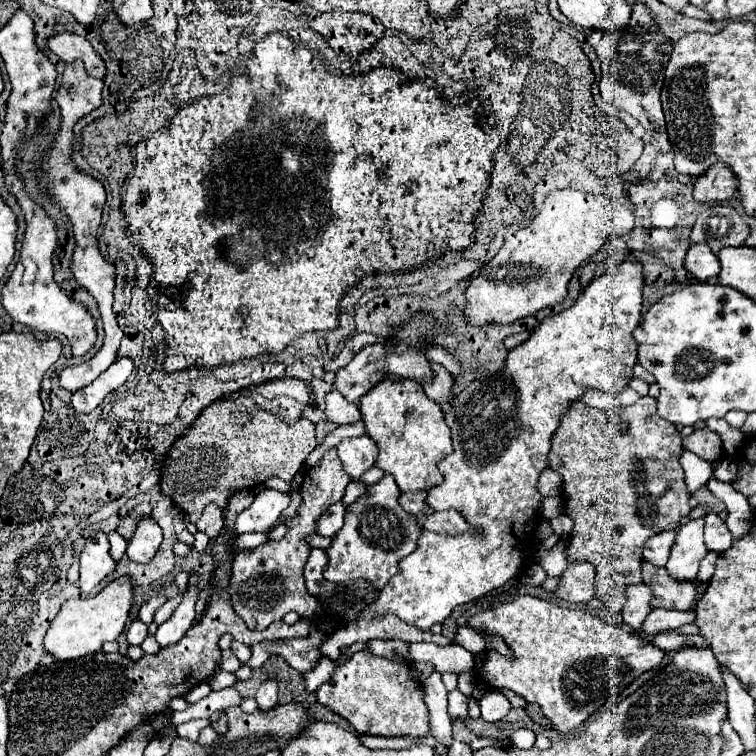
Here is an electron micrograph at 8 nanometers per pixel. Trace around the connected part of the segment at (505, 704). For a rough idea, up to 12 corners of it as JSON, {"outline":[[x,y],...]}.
{"outline":[[500,692],[478,700],[482,718],[498,722],[510,712],[510,702]]}

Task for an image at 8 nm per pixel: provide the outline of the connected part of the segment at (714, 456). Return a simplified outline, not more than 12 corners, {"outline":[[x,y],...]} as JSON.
{"outline":[[694,430],[684,448],[716,464],[724,452],[718,434]]}

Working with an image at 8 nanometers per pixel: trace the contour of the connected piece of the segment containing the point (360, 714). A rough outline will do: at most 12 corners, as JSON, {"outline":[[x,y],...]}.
{"outline":[[362,650],[316,690],[356,732],[428,736],[408,664]]}

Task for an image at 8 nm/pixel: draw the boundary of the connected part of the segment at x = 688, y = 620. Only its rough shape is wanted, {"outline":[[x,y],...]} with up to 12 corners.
{"outline":[[656,608],[640,632],[658,634],[692,624],[692,610]]}

